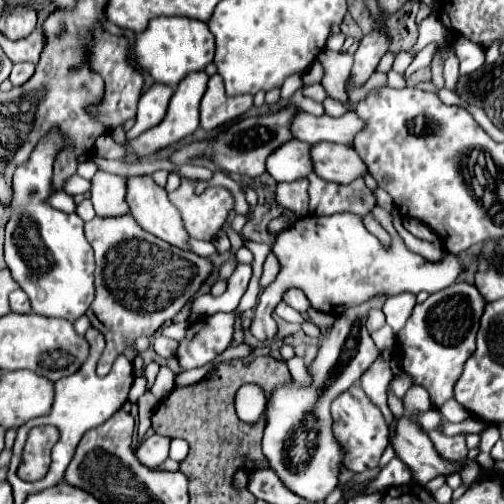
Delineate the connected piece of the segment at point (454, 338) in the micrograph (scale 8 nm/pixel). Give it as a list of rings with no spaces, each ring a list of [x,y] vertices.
[[[456,282],[454,286],[428,296],[426,302],[416,304],[406,326],[396,336],[396,350],[404,356],[404,372],[412,376],[414,384],[420,384],[428,390],[436,408],[452,398],[454,384],[462,374],[464,362],[476,350],[474,340],[484,306],[486,300],[474,284]]]

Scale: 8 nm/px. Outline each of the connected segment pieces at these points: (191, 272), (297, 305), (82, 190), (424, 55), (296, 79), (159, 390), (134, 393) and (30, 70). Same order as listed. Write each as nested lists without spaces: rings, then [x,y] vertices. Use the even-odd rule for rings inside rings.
[[[132,214],[118,218],[92,218],[84,224],[84,234],[96,254],[96,298],[90,306],[104,326],[106,348],[98,360],[98,374],[104,376],[116,356],[126,352],[126,342],[136,336],[154,336],[160,326],[174,320],[186,302],[210,278],[214,264],[190,250],[180,250],[138,226]]]
[[[298,288],[286,290],[282,300],[284,300],[288,306],[292,306],[294,310],[298,310],[300,314],[304,314],[304,312],[310,308],[310,302],[308,302],[308,298],[306,298],[306,296],[304,296],[304,292],[302,292],[302,290],[298,290]]]
[[[72,176],[64,184],[64,192],[72,194],[76,203],[80,203],[82,200],[90,198],[90,182],[80,176]]]
[[[432,43],[424,47],[416,55],[413,62],[404,72],[404,79],[408,87],[415,87],[416,84],[432,80],[431,61],[438,44]]]
[[[296,73],[288,77],[280,89],[281,99],[290,99],[292,94],[303,86],[303,73]]]
[[[162,366],[157,374],[151,393],[159,400],[168,396],[170,390],[174,388],[174,374],[169,367]]]
[[[142,376],[142,378],[136,378],[128,394],[128,401],[136,403],[140,396],[144,394],[144,388],[146,388],[146,380],[144,380],[144,376]]]
[[[32,62],[14,64],[12,74],[10,74],[10,82],[12,82],[14,86],[22,86],[22,84],[28,82],[28,78],[34,74],[34,68],[36,68],[36,64],[32,64]]]

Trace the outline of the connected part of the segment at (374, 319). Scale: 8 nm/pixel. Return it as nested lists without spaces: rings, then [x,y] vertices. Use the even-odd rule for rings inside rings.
[[[372,310],[370,316],[368,316],[368,322],[366,322],[368,332],[372,334],[374,330],[380,330],[382,326],[384,326],[384,314],[382,314],[382,310]]]

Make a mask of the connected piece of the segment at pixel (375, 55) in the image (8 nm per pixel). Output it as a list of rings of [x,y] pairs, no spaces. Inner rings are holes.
[[[370,32],[368,36],[362,38],[356,54],[354,54],[354,66],[352,66],[352,78],[356,86],[362,86],[370,74],[376,70],[380,58],[388,50],[388,38],[380,32]]]

